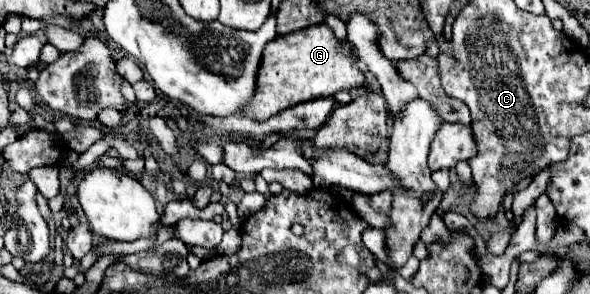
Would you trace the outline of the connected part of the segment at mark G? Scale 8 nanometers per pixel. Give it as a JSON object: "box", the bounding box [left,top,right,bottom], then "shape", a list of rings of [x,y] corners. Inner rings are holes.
{"box":[242,22,366,120],"shape":[[[324,22],[318,26],[310,26],[306,30],[276,36],[264,48],[256,96],[242,110],[242,114],[256,120],[266,120],[278,114],[280,110],[286,110],[306,100],[336,96],[342,90],[350,92],[364,88],[366,76],[362,70],[354,66],[356,60],[358,58],[354,54],[354,46],[348,40],[336,38],[332,28],[328,28]]]}

